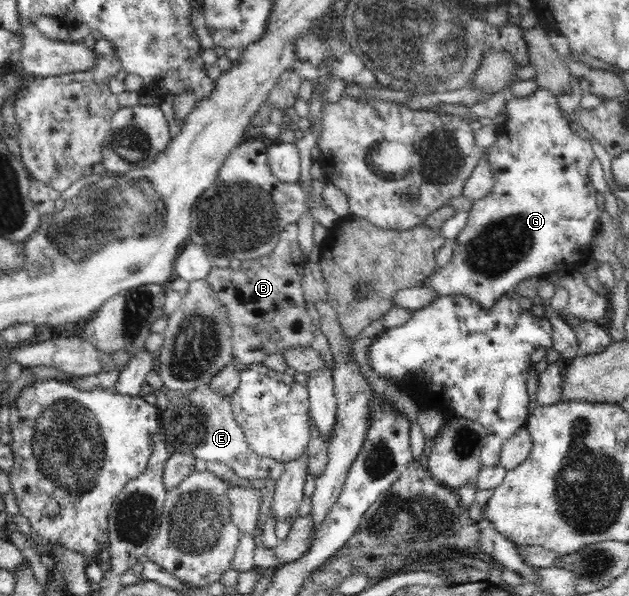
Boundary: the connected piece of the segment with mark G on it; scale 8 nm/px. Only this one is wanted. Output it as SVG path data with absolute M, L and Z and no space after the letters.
M539 87L532 94L526 97L511 97L505 103L505 109L508 113L508 117L503 120L501 126L498 126L499 138L493 146L484 150L485 157L489 159L489 165L493 168L493 179L495 184L491 188L491 192L473 202L469 210L468 222L466 228L457 236L454 246L453 259L444 268L438 268L427 281L424 281L423 288L430 288L438 294L438 298L441 296L457 296L457 294L463 294L473 298L482 308L492 308L495 302L505 296L507 292L516 288L517 284L521 280L527 280L531 278L538 278L543 280L547 278L549 274L555 274L555 272L573 272L573 270L579 271L579 266L583 266L585 262L589 262L592 258L591 253L591 240L593 240L593 234L595 234L595 224L599 220L600 211L597 207L597 190L591 184L587 175L587 169L591 164L595 153L591 144L587 142L587 139L579 137L573 133L571 125L567 119L563 119L563 111L559 106L557 97L547 89Z

